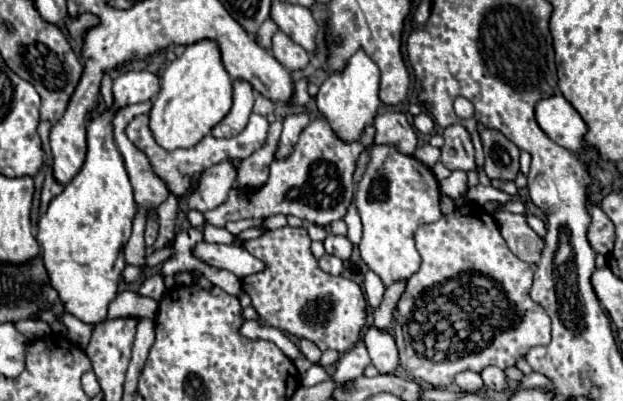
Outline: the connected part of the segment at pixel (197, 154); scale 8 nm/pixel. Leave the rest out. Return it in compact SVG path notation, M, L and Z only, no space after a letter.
M141 114L141 116L135 116L127 128L125 128L125 134L127 138L141 150L147 154L149 158L149 164L153 168L153 172L165 182L167 190L173 192L175 196L187 196L189 190L191 190L191 184L193 184L193 176L199 176L203 170L211 168L213 164L219 164L223 160L243 160L247 156L251 156L255 150L263 148L265 146L265 134L267 134L267 120L265 116L261 114L251 114L249 118L249 124L245 126L245 130L233 138L213 138L211 134L207 134L201 142L197 142L195 146L191 148L183 148L183 150L163 150L155 138L153 138L153 132L149 128L149 116L147 114Z

